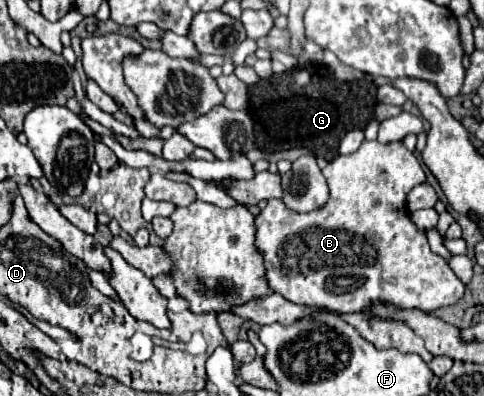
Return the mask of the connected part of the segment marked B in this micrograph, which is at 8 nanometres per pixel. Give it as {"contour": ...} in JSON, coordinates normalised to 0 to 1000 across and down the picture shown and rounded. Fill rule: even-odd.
{"contour":[[[752,356],[740,381],[682,407],[665,437],[682,472],[682,503],[669,523],[640,538],[616,538],[595,528],[579,503],[558,503],[525,553],[525,619],[545,654],[550,710],[566,740],[579,740],[612,770],[669,775],[694,790],[736,790],[781,755],[818,765],[835,780],[893,790],[959,750],[963,720],[942,699],[921,654],[888,634],[880,588],[868,578],[818,578],[818,538],[826,533],[839,543],[843,487],[880,457],[872,417],[831,356]]]}

